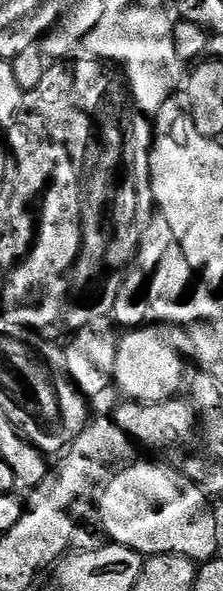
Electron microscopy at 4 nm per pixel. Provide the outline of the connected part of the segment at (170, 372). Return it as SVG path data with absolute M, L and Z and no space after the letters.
M145 325L125 330L116 344L118 357L114 357L112 374L115 390L120 390L125 400L145 405L177 398L186 383L184 350L189 347L188 335L180 327Z

